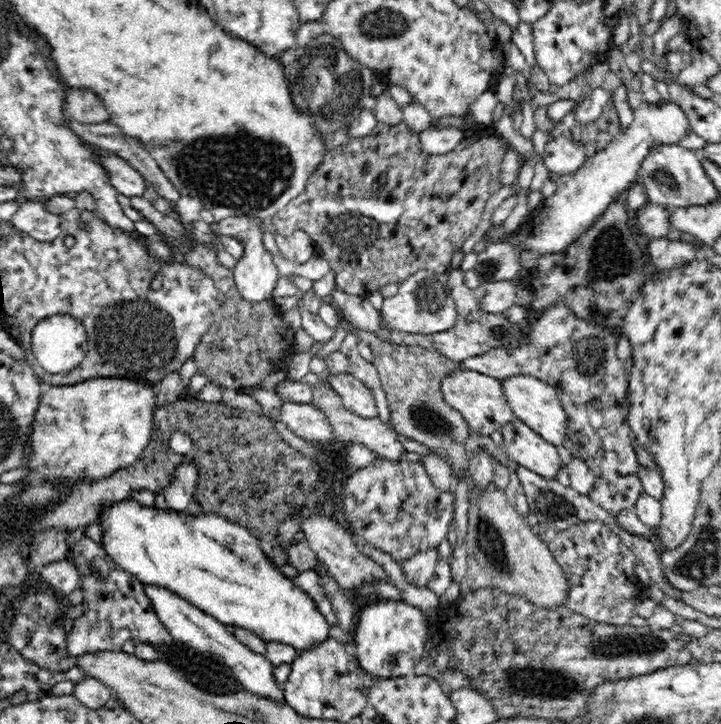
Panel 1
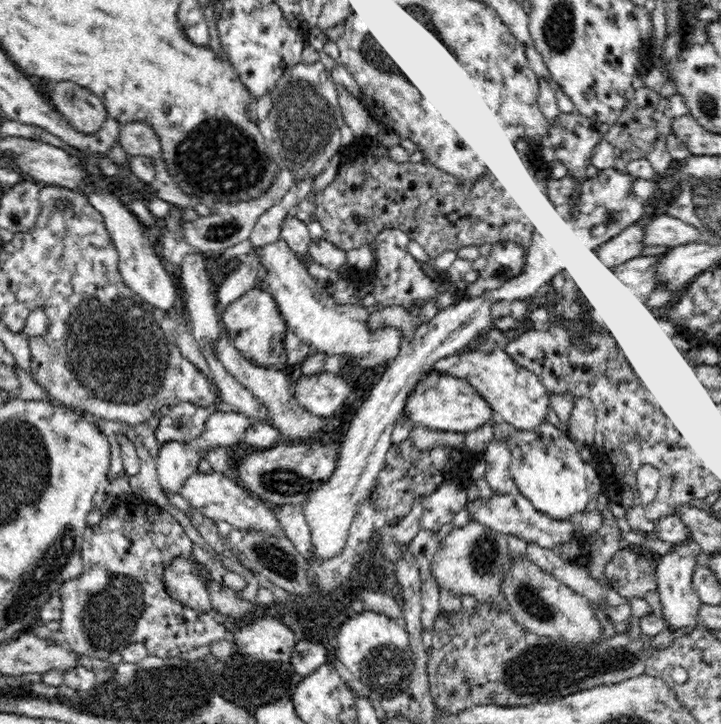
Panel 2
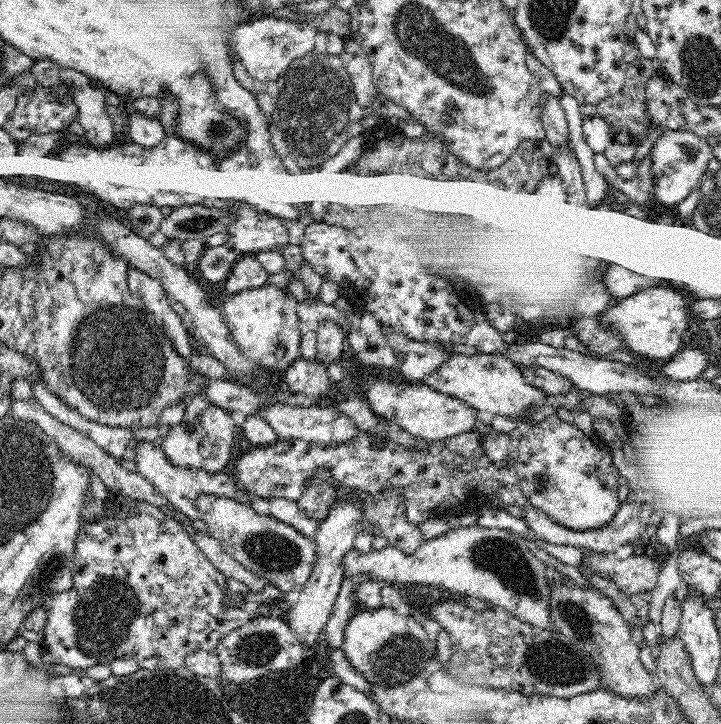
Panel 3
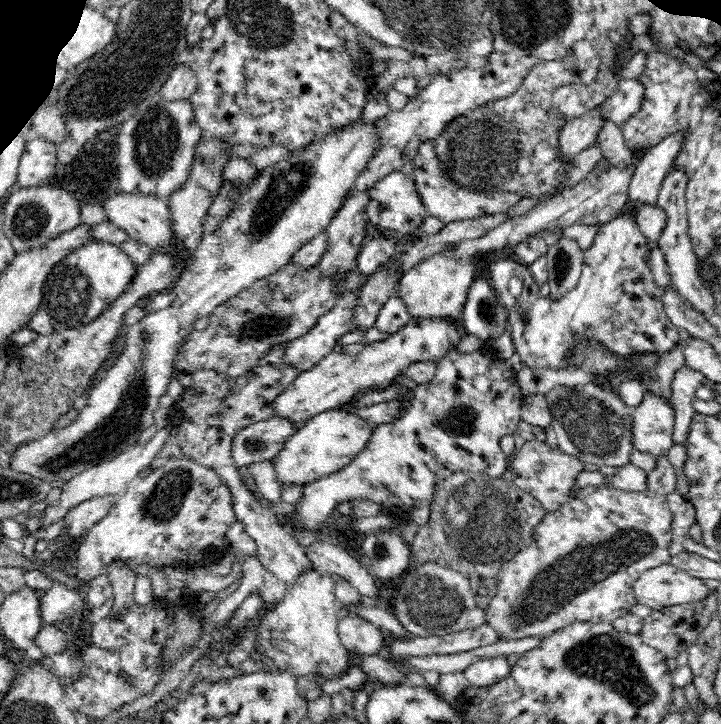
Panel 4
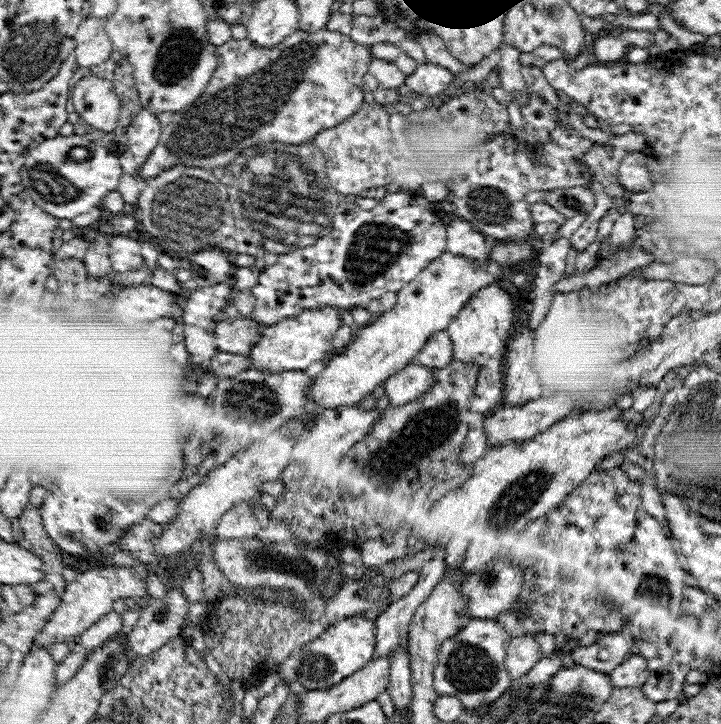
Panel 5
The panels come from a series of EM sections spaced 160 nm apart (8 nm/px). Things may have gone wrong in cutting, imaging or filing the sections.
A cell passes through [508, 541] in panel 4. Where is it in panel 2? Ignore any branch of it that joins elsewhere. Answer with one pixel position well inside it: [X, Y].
[373, 190]

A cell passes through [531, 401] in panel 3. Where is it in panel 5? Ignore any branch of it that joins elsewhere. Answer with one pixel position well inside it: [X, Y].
[294, 344]

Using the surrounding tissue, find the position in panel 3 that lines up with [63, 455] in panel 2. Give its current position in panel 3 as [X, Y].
[59, 471]

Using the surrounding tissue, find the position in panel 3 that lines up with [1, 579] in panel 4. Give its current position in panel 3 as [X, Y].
[693, 621]

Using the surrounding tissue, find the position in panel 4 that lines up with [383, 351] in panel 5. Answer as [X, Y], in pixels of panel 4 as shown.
[373, 362]

